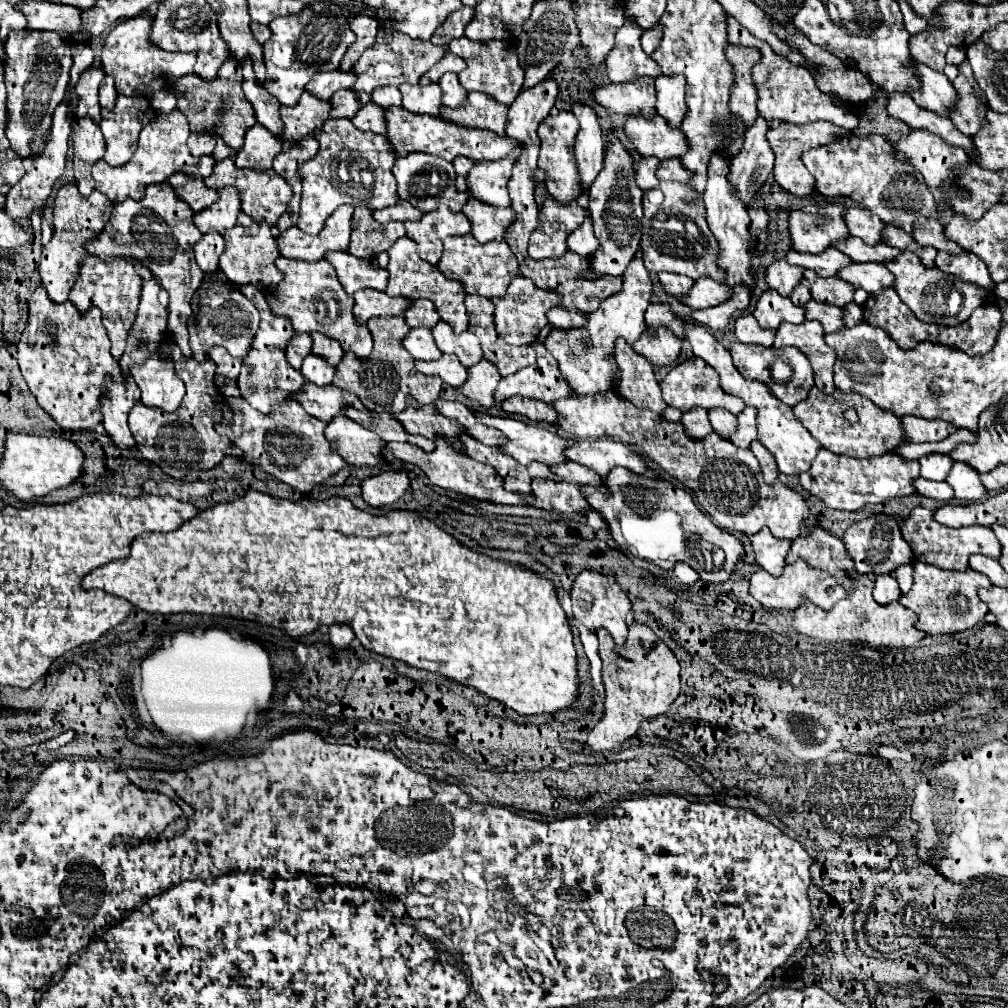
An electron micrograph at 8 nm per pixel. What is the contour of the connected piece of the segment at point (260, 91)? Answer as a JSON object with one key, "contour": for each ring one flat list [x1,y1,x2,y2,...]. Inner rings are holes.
{"contour":[[246,58,242,62,242,70,244,70,244,94,246,100,252,104,256,120,266,126,274,136,280,136,280,104,274,102,274,98,260,86,254,68,252,68,252,60]]}

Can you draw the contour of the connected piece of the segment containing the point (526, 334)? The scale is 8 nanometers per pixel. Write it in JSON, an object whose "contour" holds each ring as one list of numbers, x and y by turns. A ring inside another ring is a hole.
{"contour":[[516,276,508,286,506,296,492,298,492,302,494,302,494,326,498,336,512,346,530,346,536,342,538,332,548,324,546,312,560,302,560,294,540,290,532,282,528,282,528,278]]}

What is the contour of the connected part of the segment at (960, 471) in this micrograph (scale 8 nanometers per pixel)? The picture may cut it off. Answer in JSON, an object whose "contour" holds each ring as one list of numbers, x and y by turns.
{"contour":[[954,462,946,482,954,488,954,498,958,500,978,500,986,494,984,486,980,486,980,474,960,462]]}

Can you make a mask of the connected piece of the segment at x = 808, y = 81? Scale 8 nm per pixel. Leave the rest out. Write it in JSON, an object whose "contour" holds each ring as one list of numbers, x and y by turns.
{"contour":[[726,14,726,26,728,26,728,42,740,44,740,46,752,46,760,52,760,60,752,68,752,82,758,92,758,114,762,118,778,118,792,124,808,124,816,120,832,122,834,126,842,126,844,130,854,130,858,126,858,118,852,118,852,112,844,104,818,90,815,80,810,72,798,64,786,62,786,58,778,56,766,42,760,42,754,34,750,34,742,24,738,24,732,16]]}

